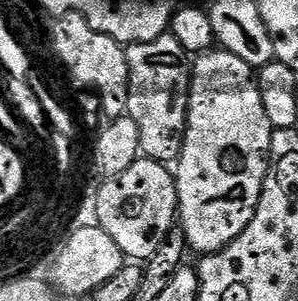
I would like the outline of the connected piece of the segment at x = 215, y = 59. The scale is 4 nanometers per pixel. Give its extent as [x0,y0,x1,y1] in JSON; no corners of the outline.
[174,48,274,256]

